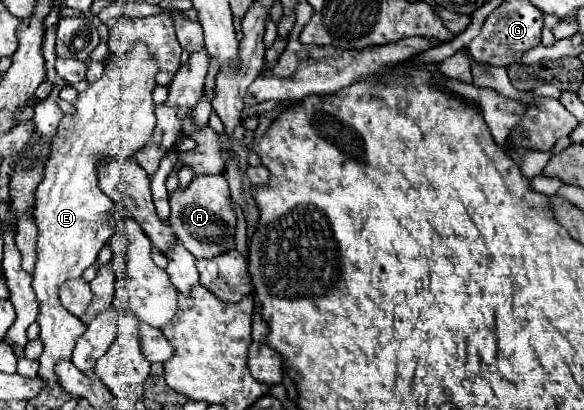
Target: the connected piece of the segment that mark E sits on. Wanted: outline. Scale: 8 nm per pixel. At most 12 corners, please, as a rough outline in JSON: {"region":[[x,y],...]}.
{"region":[[145,43],[63,115],[35,197],[39,375],[87,329],[59,301],[115,231],[103,155],[155,129]]}

